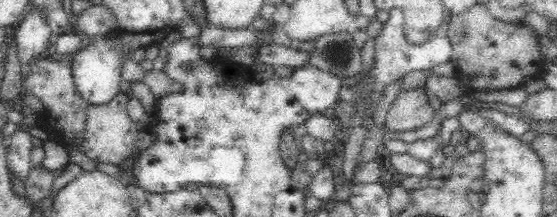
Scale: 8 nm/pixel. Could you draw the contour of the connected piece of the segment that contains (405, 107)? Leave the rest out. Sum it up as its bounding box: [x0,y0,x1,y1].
[386,85,434,131]

